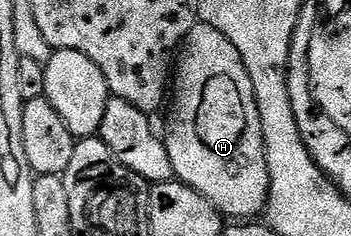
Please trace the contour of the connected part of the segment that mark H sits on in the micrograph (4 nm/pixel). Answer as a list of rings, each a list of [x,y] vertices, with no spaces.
[[[201,21],[190,28],[178,54],[170,106],[171,102],[172,119],[168,122],[168,134],[163,135],[163,140],[168,149],[173,175],[210,200],[212,207],[229,219],[252,220],[263,215],[270,192],[270,168],[266,160],[262,120],[254,96],[254,84],[250,84],[250,72],[246,72],[246,64],[242,64],[238,48],[234,48],[234,44],[230,44],[230,40],[226,40],[218,28]]]

